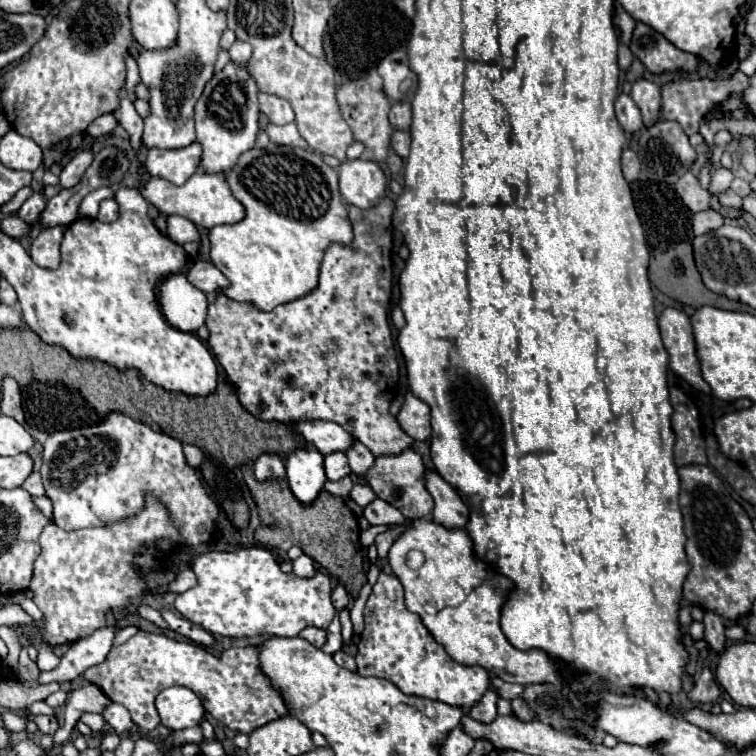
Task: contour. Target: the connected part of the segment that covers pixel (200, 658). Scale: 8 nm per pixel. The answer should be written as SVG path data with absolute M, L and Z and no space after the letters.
M140 631L126 643L112 647L104 663L86 669L84 679L100 687L110 701L124 705L130 711L132 721L146 731L152 731L158 725L158 713L154 707L156 695L172 685L192 689L198 697L202 697L204 709L216 721L242 733L250 733L256 727L288 713L280 695L276 695L268 679L260 675L256 647L230 647L222 653L222 657L214 657L200 645Z

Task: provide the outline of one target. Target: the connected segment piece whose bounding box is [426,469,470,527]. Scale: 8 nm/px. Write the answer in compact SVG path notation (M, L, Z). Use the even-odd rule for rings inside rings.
M426 469L426 489L434 497L434 521L444 527L464 527L470 515L470 509L456 493L456 489L446 483L436 471Z

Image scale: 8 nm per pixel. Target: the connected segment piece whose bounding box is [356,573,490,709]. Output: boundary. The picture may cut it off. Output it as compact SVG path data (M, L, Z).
M380 573L364 609L364 631L358 643L356 665L366 677L380 677L394 683L406 695L418 695L462 709L470 709L488 689L488 671L456 663L428 633L420 617L406 609L402 583L396 575Z

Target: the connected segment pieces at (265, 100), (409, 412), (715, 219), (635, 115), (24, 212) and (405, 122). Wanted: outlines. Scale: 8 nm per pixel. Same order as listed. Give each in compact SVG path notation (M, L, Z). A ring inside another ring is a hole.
M260 93L258 101L260 101L260 111L266 113L266 117L272 123L284 125L294 119L294 111L286 99L282 99L278 95L270 95L270 93Z
M412 391L406 393L404 403L402 403L396 419L398 419L400 427L412 439L418 439L418 441L430 439L430 435L432 435L432 429L430 429L430 407L422 399L418 399Z
M708 209L708 211L700 211L694 215L692 219L692 227L694 227L694 235L704 235L704 233L710 233L710 231L716 231L720 225L722 225L722 215L714 209Z
M620 93L614 105L616 105L616 117L618 117L618 121L620 121L620 125L622 125L624 131L634 133L634 131L638 131L642 127L640 109L636 107L636 103L632 101L630 95Z
M32 193L24 205L18 209L18 215L26 221L26 223L34 223L40 215L40 211L46 207L46 199L42 193Z
M396 101L390 109L390 123L394 129L408 129L412 125L412 105L408 101Z

